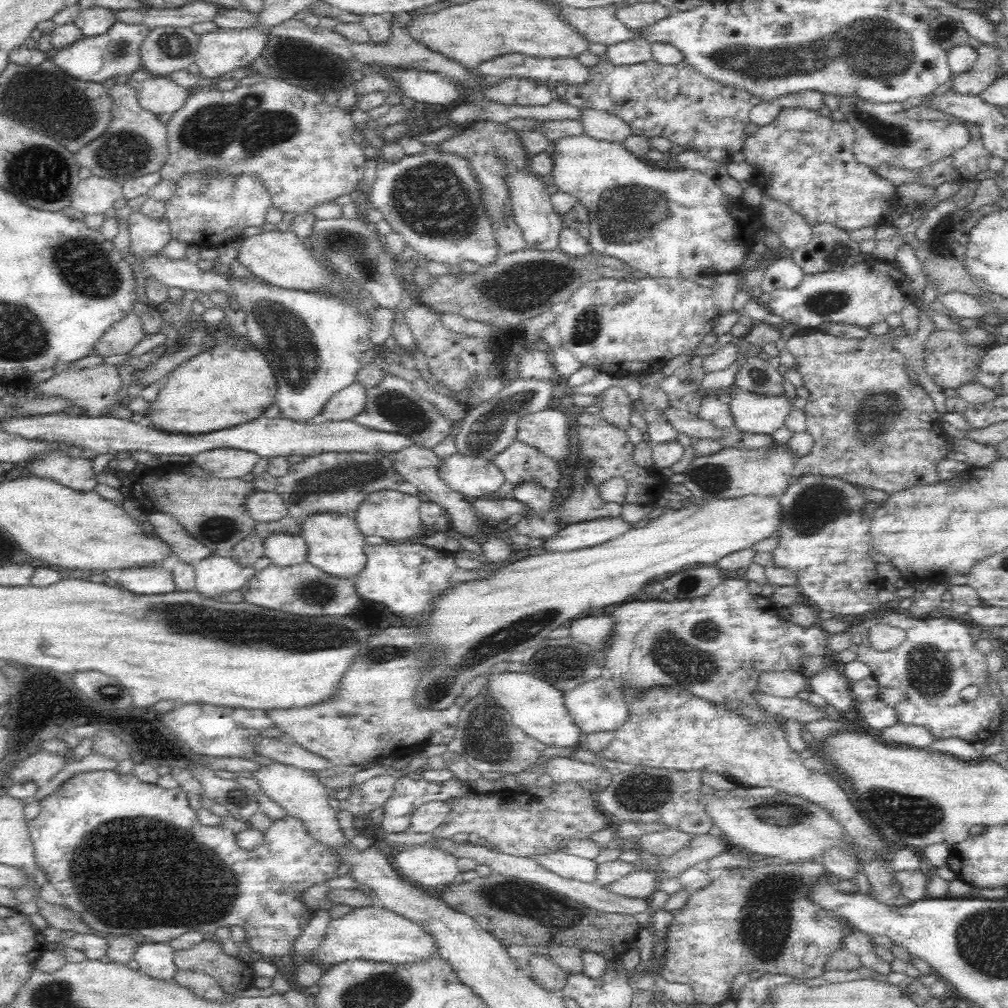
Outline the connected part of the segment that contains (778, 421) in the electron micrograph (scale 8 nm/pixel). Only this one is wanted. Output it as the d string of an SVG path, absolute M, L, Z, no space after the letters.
M736 384L728 390L731 392L726 398L730 419L739 431L771 435L783 426L790 410L790 400L786 396L761 396L742 391Z

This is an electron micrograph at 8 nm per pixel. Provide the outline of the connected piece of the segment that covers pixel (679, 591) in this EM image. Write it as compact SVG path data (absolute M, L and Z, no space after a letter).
M702 566L702 568L688 568L678 572L662 582L662 590L678 600L694 600L710 594L722 582L720 570L717 566Z

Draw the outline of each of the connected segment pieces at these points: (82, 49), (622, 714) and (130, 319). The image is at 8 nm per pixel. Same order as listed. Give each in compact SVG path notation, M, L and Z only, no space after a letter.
M114 22L104 34L82 37L69 48L52 53L54 64L78 80L101 83L118 76L142 76L141 48L146 35L152 30L145 24Z
M602 676L587 680L576 686L574 690L564 693L564 707L583 735L616 731L626 723L629 714L628 703L624 700L622 689L616 687L612 680Z
M132 310L114 326L106 328L106 332L94 344L90 355L108 358L108 356L126 354L144 338L145 334L142 317Z

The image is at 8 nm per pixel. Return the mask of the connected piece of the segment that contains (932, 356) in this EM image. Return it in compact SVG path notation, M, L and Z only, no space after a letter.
M935 330L929 340L927 355L925 356L926 370L937 386L943 390L958 390L969 383L978 383L978 378L982 374L979 369L979 360L981 359L983 348L970 345L964 336L953 331Z

